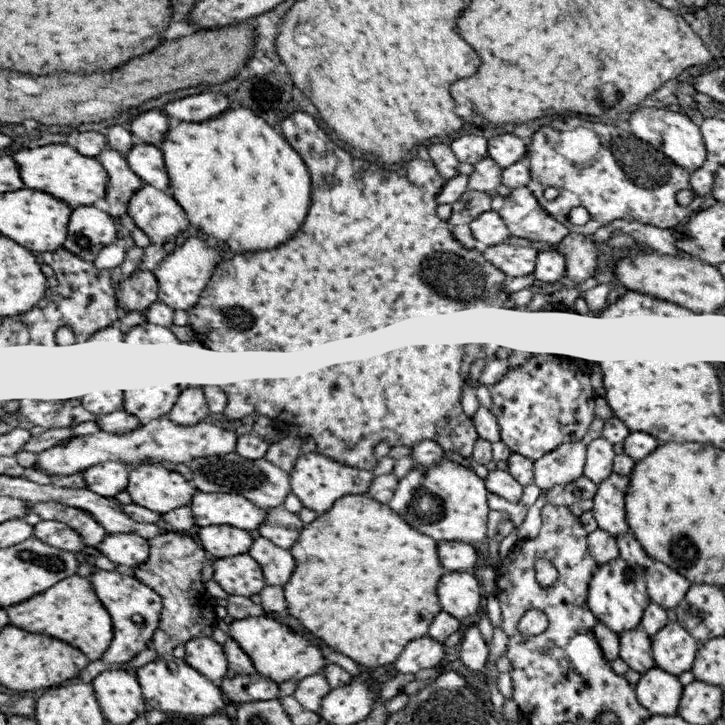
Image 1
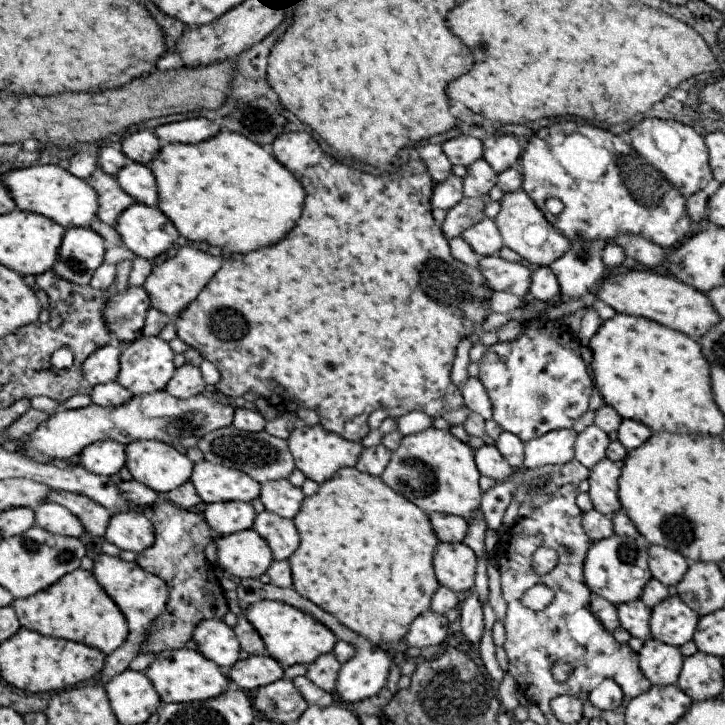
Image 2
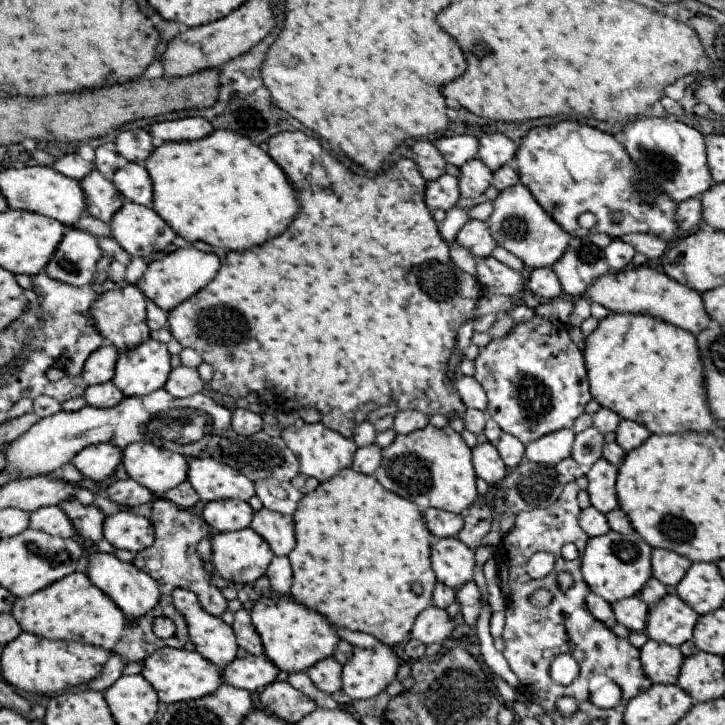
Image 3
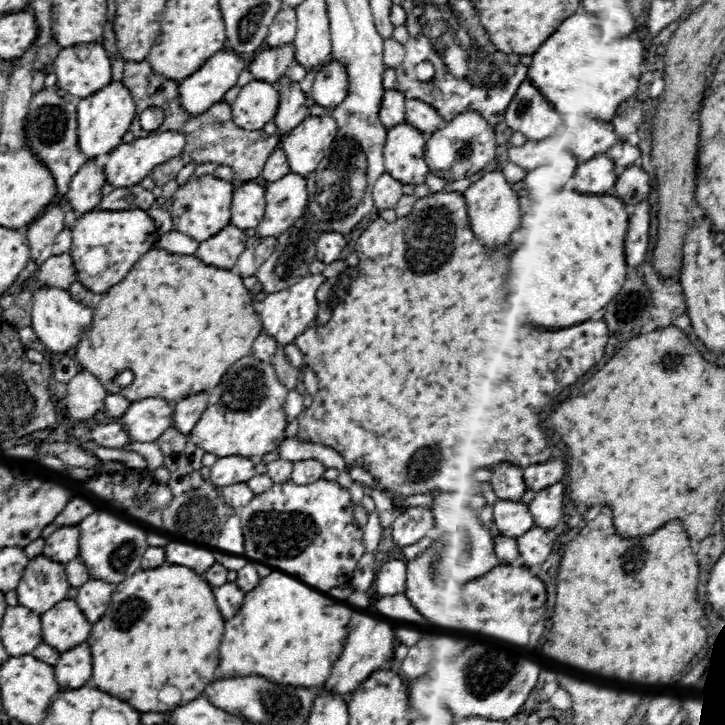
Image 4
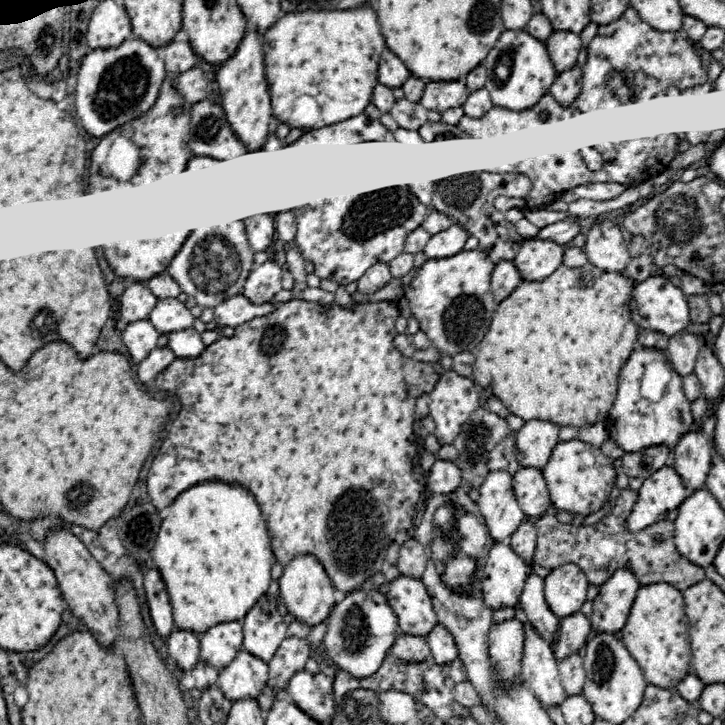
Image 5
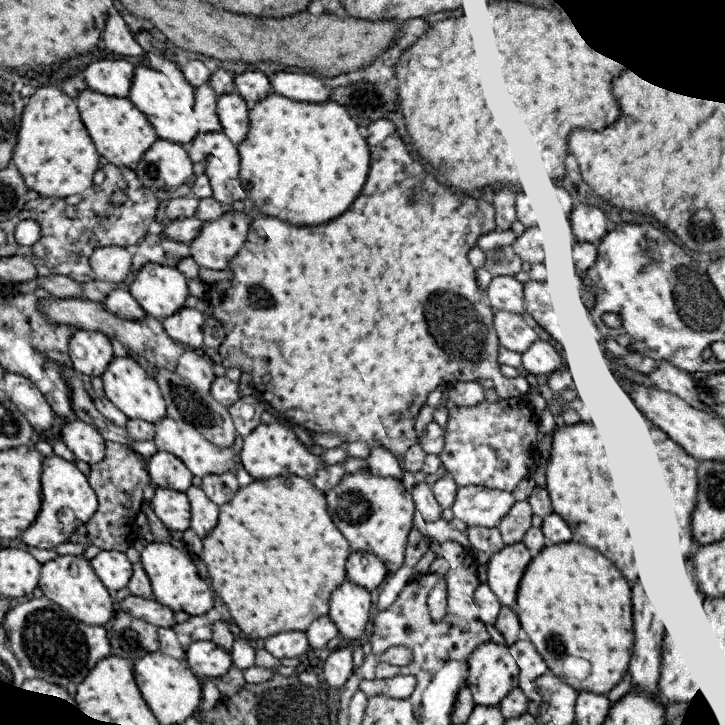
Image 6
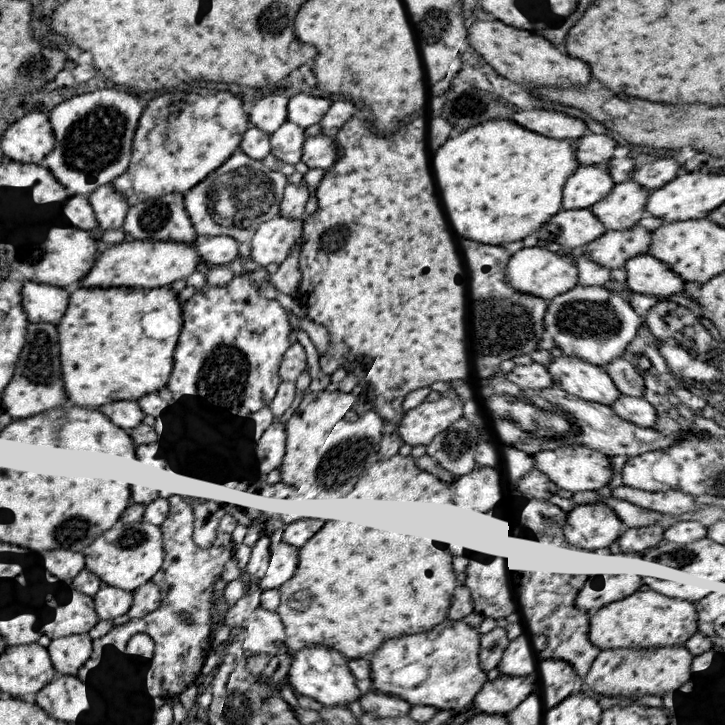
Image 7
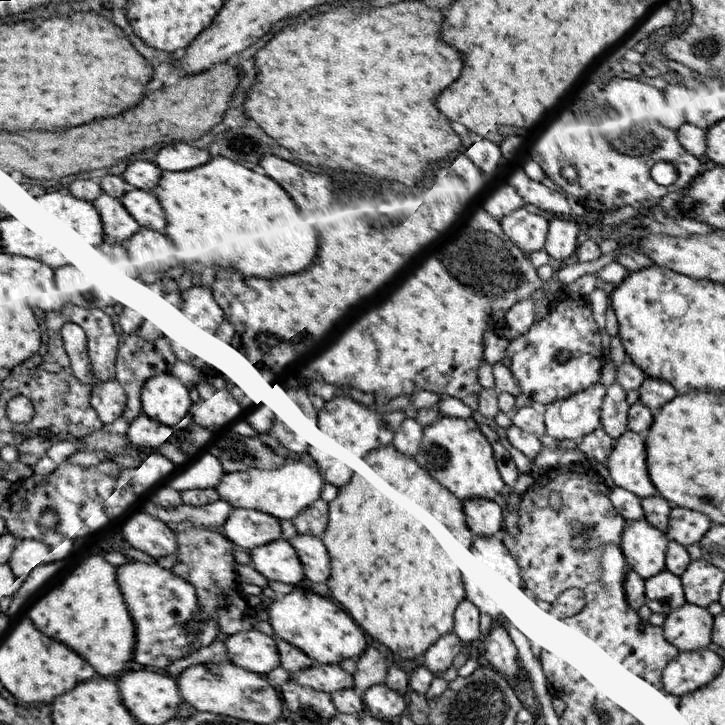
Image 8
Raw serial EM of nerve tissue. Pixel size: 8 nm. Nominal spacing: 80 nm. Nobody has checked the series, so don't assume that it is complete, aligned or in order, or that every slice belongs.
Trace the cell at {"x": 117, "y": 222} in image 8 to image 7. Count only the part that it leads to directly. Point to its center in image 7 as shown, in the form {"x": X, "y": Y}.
{"x": 621, "y": 207}

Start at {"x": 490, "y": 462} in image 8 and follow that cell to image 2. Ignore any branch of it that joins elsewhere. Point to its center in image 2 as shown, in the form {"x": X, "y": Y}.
{"x": 435, "y": 470}

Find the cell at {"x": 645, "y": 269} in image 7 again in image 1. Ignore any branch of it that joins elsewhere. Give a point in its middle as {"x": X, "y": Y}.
{"x": 91, "y": 229}

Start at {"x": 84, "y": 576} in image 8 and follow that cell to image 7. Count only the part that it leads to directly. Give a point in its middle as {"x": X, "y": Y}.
{"x": 639, "y": 621}

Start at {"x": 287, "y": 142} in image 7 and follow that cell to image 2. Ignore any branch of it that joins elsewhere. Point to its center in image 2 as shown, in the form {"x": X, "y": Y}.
{"x": 480, "y": 178}

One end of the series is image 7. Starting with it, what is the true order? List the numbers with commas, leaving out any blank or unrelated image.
7, 5, 4, 3, 2, 1, 6, 8

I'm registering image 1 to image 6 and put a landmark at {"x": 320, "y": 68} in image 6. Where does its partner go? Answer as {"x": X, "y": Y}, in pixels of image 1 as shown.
{"x": 212, "y": 81}

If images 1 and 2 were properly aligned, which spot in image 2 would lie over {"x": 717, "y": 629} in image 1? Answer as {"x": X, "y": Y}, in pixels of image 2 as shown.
{"x": 717, "y": 603}

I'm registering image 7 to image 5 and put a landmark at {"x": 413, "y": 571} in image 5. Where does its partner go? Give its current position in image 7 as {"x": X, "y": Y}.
{"x": 540, "y": 377}

